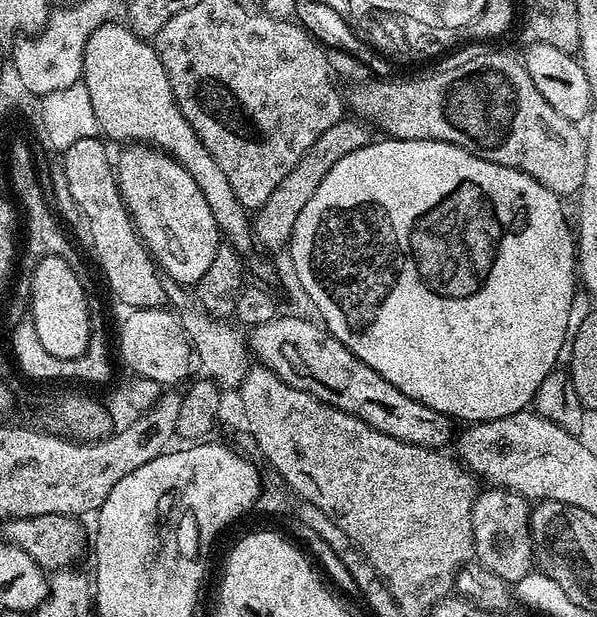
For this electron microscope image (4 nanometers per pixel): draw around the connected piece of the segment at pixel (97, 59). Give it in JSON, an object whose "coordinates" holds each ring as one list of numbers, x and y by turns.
{"coordinates":[[111,25,98,26,89,36,83,53,81,81,89,88,100,131,115,142,142,144,170,154,197,180,197,188,201,188,225,242,234,248,252,245,252,219,234,195,225,172,217,168,217,160,209,156,205,144,201,144,197,132,193,132,189,120,179,111,154,45,137,37,126,25]]}

